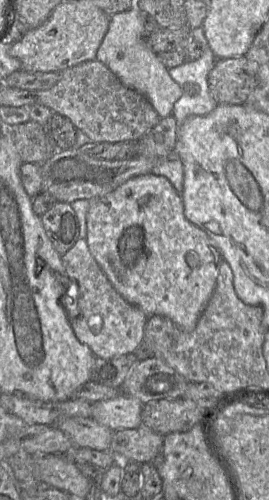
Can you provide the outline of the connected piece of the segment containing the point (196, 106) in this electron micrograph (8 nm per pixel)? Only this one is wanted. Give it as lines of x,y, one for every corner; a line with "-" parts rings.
206,48
199,59
168,69
172,79
184,90
172,113
179,126
190,116
209,114
218,105
208,86
208,76
216,59
211,49

